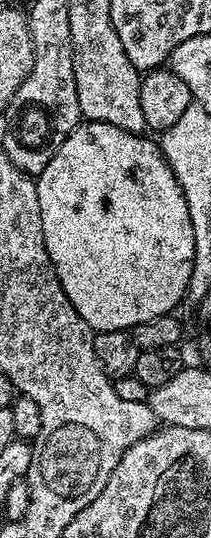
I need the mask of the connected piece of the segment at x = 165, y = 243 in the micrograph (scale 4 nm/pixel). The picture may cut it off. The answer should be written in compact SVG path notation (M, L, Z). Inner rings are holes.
M89 120L80 122L78 126L61 142L57 154L49 158L49 166L37 174L35 189L37 190L37 206L41 206L41 230L45 234L45 250L55 268L57 278L77 314L96 333L107 331L126 332L141 322L149 322L149 318L165 316L176 311L175 307L184 303L189 274L193 274L193 224L189 222L189 208L185 206L185 194L181 194L181 186L168 166L163 152L154 139L146 140L146 135L137 132L126 132L117 126L109 126L109 122Z

